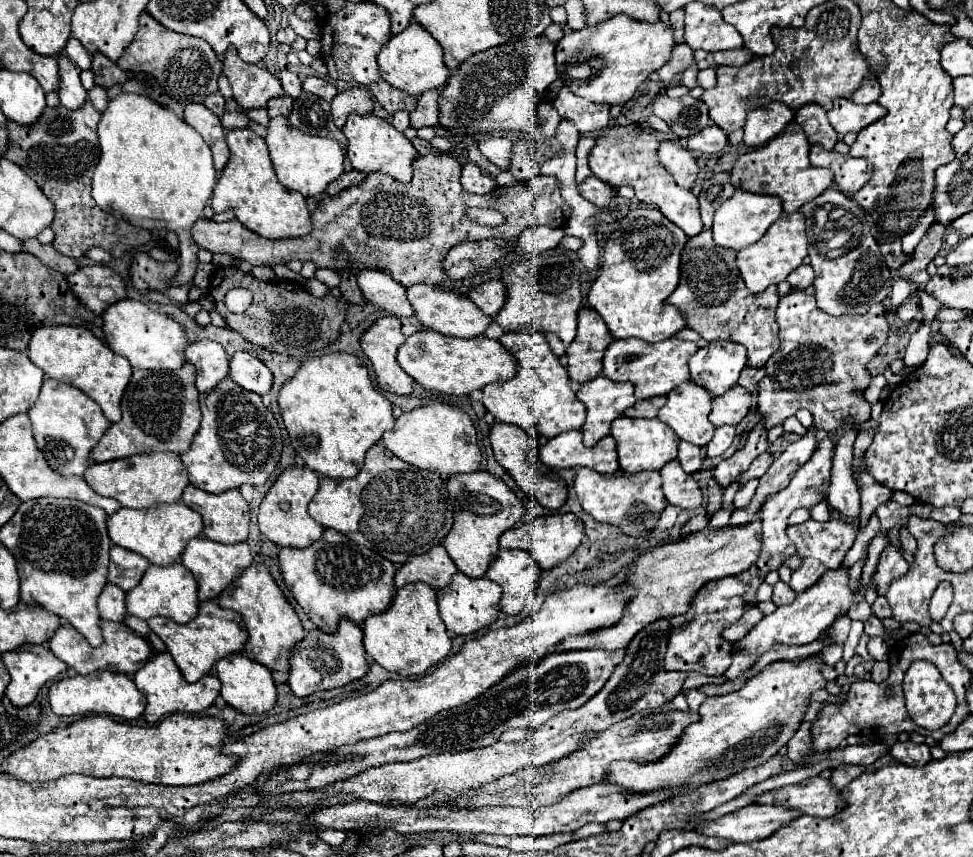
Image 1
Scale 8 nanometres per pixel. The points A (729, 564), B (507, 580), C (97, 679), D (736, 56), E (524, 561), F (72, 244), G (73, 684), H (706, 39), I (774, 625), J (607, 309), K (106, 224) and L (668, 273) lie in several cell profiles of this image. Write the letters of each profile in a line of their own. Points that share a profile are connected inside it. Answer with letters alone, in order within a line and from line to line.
A
B E
C G
D
F K
H
I
J L

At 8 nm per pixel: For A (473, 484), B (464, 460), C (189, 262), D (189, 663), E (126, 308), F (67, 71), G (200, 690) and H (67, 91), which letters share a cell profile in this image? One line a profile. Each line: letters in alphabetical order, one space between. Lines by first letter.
A
B
C
D
E
F H
G

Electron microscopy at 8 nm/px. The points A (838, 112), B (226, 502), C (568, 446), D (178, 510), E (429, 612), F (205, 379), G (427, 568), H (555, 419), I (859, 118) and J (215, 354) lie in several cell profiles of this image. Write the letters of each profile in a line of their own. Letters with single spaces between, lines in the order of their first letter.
A I
B
C
D
E
F J
G
H

